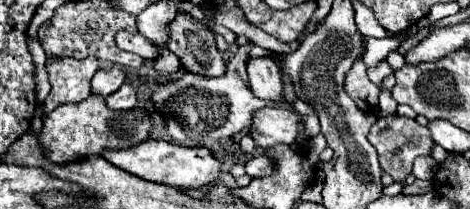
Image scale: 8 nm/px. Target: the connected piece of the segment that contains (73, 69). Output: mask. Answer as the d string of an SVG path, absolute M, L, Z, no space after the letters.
M55 57L47 63L51 93L43 101L43 111L51 113L63 103L77 103L91 95L89 83L95 71L99 69L97 59L73 59L73 57Z

